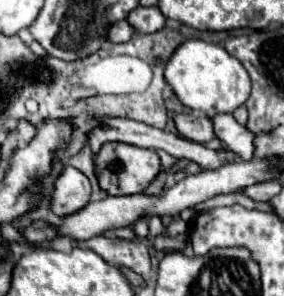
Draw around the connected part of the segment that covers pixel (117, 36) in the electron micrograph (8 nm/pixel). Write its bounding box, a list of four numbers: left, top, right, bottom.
[108,20,136,42]

